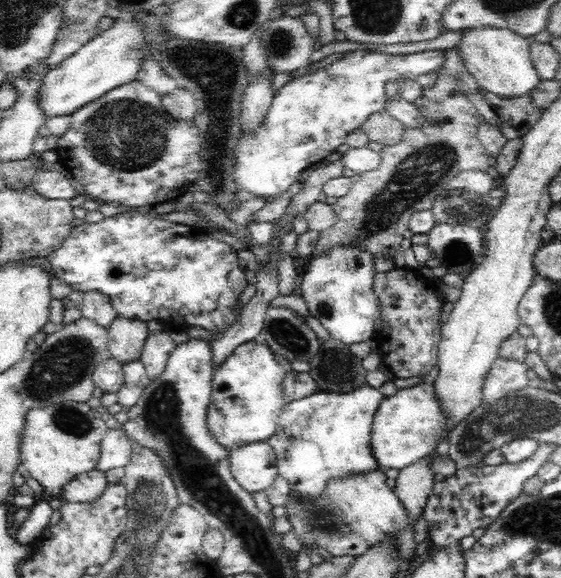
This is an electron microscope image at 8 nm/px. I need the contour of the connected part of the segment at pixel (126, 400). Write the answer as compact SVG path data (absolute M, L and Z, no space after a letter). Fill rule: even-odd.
M140 359L121 363L121 367L124 371L124 382L117 390L117 403L123 407L123 410L127 410L139 401L141 393L149 385L150 379L144 363Z

